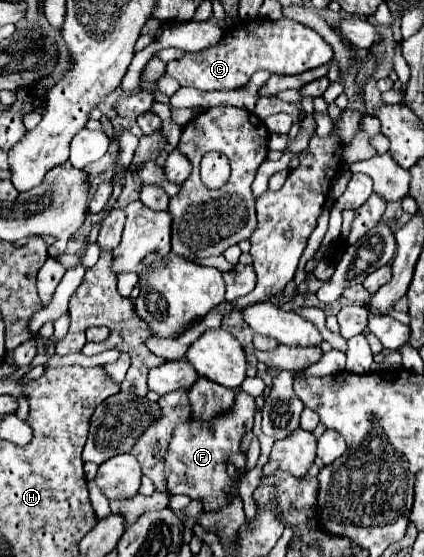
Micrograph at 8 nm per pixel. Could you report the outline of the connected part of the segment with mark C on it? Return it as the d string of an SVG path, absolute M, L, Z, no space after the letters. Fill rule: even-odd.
M256 18L226 30L222 40L214 46L208 46L200 52L184 52L182 58L168 62L166 74L178 80L180 86L192 86L198 90L232 90L244 86L258 70L292 76L328 64L332 54L332 46L328 46L328 42L316 30L300 22L288 18Z

